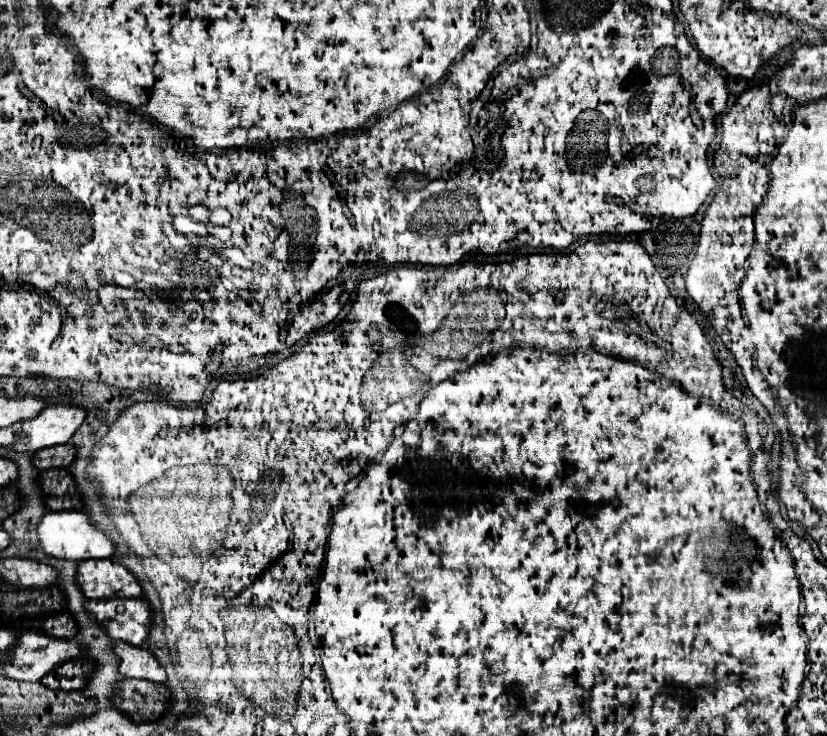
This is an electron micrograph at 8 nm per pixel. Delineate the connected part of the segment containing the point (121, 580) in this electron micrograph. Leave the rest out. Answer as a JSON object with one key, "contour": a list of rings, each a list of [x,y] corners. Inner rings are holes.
{"contour":[[[111,559],[81,561],[77,567],[75,583],[87,599],[141,597],[141,587],[135,577]]]}

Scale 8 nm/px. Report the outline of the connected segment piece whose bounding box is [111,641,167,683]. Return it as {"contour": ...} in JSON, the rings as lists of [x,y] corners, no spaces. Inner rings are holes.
{"contour":[[[119,641],[119,643],[113,643],[111,651],[119,659],[117,671],[123,677],[137,677],[137,679],[147,679],[147,681],[155,681],[155,683],[165,683],[165,679],[167,679],[165,671],[161,669],[157,659],[147,649]]]}

